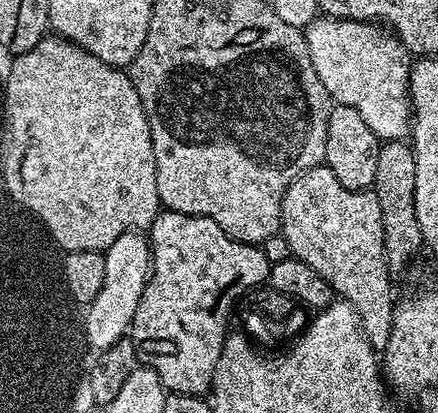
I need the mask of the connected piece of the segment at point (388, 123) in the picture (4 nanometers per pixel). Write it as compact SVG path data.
M318 16L304 33L314 70L333 101L354 106L381 141L404 140L411 127L408 80L412 65L405 45L393 33L371 21Z

